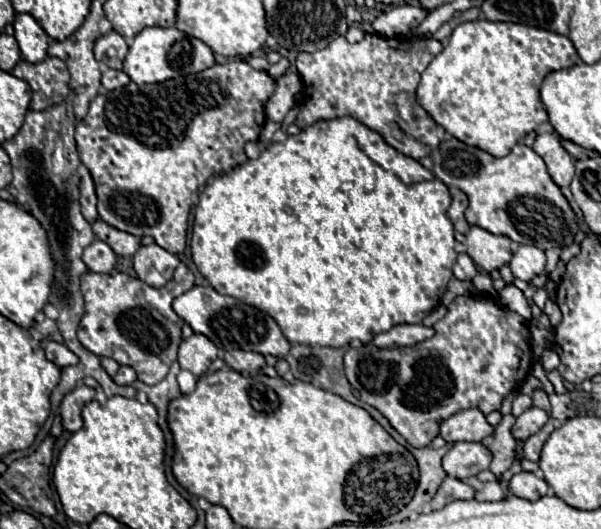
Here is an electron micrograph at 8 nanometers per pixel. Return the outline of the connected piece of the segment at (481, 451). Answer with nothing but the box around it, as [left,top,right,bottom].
[442,442,492,480]

